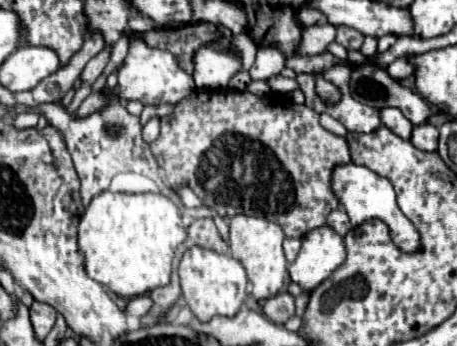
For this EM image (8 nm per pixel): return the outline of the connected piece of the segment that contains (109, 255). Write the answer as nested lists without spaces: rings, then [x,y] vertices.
[[[101,192],[91,200],[79,222],[79,252],[85,260],[85,272],[95,282],[107,286],[111,292],[123,298],[135,298],[149,294],[155,288],[167,286],[171,276],[173,254],[185,240],[185,228],[177,204],[163,194],[113,194]]]

